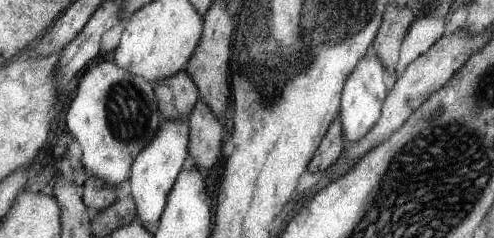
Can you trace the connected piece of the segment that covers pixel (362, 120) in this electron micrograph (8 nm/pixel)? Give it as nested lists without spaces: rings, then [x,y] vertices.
[[[370,53],[357,64],[355,71],[348,77],[344,85],[343,96],[340,101],[340,121],[343,127],[343,135],[347,145],[358,142],[367,136],[372,127],[383,115],[383,105],[388,97],[387,87],[383,83],[385,77],[385,65],[379,59],[379,55]]]

